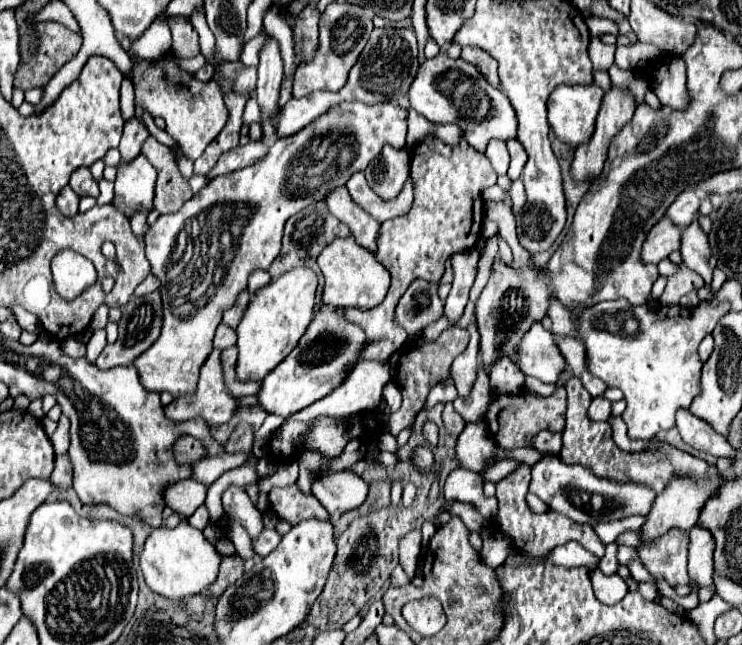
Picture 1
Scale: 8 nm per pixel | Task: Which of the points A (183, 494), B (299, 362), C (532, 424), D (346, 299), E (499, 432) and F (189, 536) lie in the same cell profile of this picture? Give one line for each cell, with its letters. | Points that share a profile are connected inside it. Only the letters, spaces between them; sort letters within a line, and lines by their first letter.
A
B
C E
D
F

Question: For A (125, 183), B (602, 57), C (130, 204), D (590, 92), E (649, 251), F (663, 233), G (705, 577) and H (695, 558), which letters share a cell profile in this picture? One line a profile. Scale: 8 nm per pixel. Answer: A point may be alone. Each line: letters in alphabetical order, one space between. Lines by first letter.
A C
B
D
E F
G H

